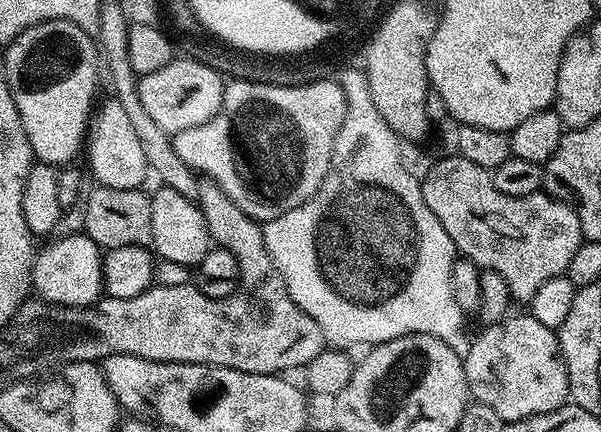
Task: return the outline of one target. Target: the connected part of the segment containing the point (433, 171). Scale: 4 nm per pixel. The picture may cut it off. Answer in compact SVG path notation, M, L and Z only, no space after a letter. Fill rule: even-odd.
M449 153L443 159L438 159L426 171L426 176L421 176L420 182L422 192L424 193L424 201L428 205L428 209L432 209L432 213L436 213L436 218L440 220L440 225L444 225L444 233L448 233L448 237L452 237L455 252L459 256L470 259L478 268L483 271L495 271L500 273L500 277L504 277L504 285L508 285L511 300L522 302L522 305L529 304L531 297L536 293L536 289L540 289L540 285L544 285L544 281L552 281L552 277L557 275L565 275L568 269L568 261L572 261L573 254L581 243L583 243L582 230L580 229L580 219L576 217L574 210L566 203L554 199L546 194L545 190L540 190L525 195L524 197L508 197L508 193L500 193L500 189L496 189L496 185L492 185L492 177L490 172L480 169L480 165L472 165L472 161L468 161L468 157L457 153Z

